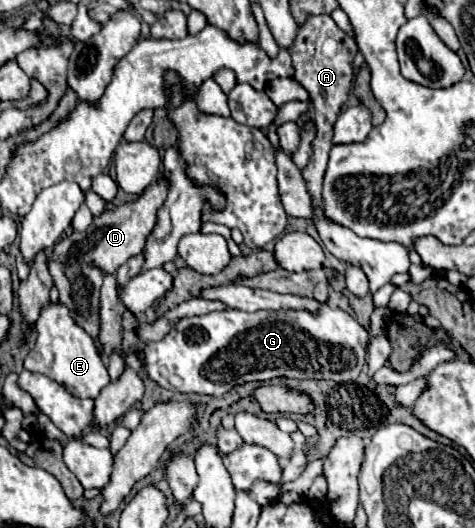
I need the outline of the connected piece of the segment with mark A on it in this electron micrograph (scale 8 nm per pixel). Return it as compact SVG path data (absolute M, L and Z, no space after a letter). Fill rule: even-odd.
M311 16L303 28L299 28L295 44L291 48L291 58L293 58L293 68L295 68L295 80L309 92L313 108L315 108L315 140L311 144L311 158L309 164L303 168L303 178L307 184L307 190L313 198L313 210L319 210L321 206L321 182L323 182L323 172L327 168L327 154L333 146L333 124L341 112L349 90L353 82L353 58L357 54L357 44L351 36L347 36L331 16ZM333 40L337 50L333 56L323 54L323 42Z

